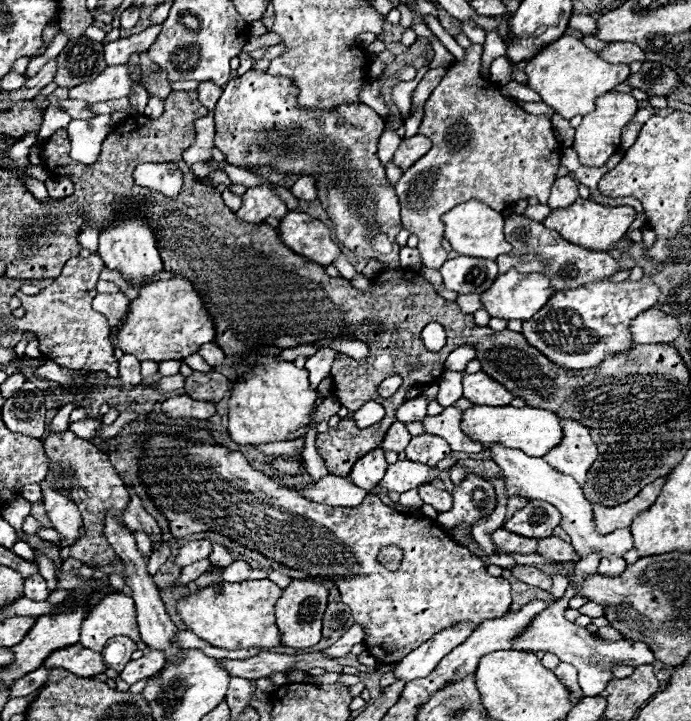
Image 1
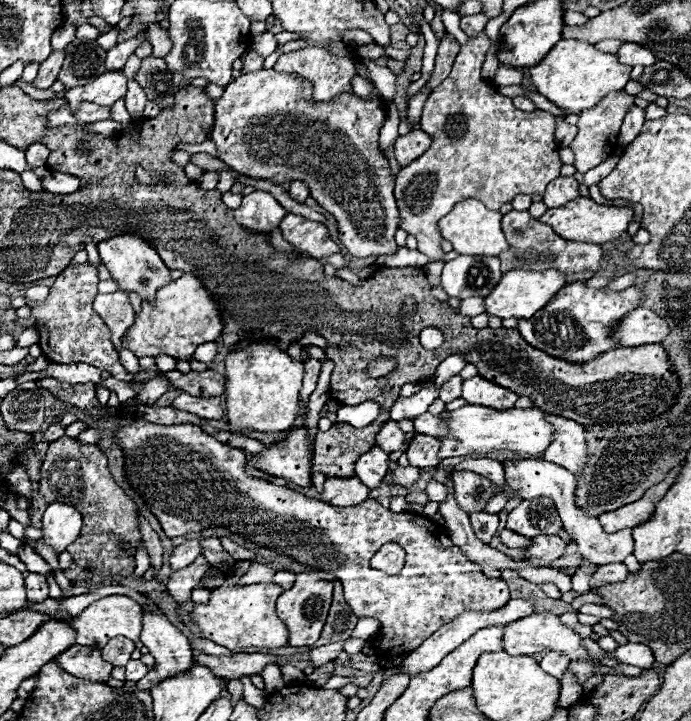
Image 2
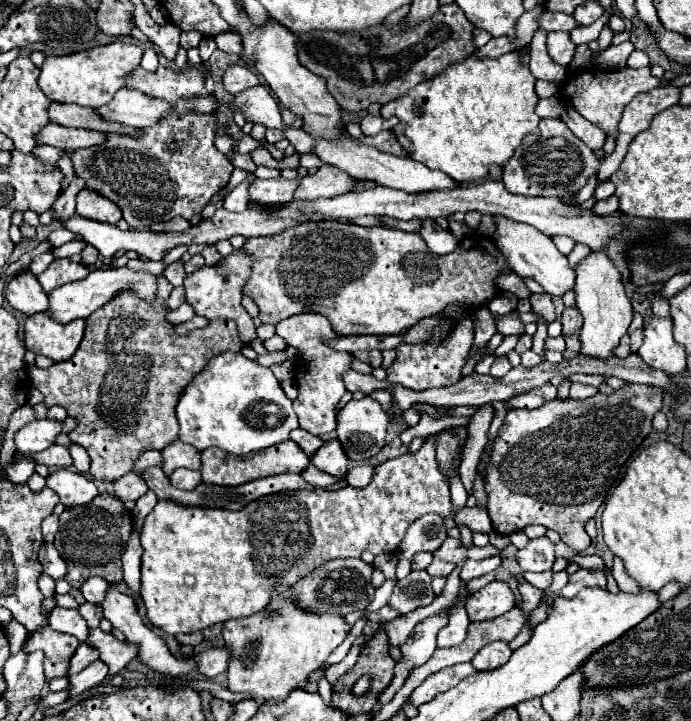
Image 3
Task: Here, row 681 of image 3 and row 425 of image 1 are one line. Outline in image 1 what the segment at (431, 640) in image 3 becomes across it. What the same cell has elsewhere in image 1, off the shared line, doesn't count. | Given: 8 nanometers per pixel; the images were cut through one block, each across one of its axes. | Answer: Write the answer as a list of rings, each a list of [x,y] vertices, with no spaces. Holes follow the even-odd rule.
[[[394,422],[390,426],[390,430],[386,432],[384,436],[384,442],[382,442],[382,450],[394,450],[394,452],[402,452],[408,442],[410,442],[410,432],[406,430],[406,424],[402,422]]]

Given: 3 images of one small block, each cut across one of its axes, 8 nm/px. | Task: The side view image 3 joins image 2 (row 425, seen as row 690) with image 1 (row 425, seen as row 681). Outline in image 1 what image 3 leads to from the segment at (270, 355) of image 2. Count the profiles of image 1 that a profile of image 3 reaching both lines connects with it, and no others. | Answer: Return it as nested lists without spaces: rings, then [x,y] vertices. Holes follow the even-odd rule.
[[[276,356],[258,358],[254,360],[254,368],[250,372],[244,372],[244,382],[234,382],[232,394],[230,394],[230,410],[228,410],[228,434],[238,446],[258,446],[258,444],[270,444],[270,442],[286,442],[292,440],[302,428],[310,424],[310,414],[316,406],[318,392],[310,388],[308,384],[308,372],[296,368],[292,362],[278,360]]]

